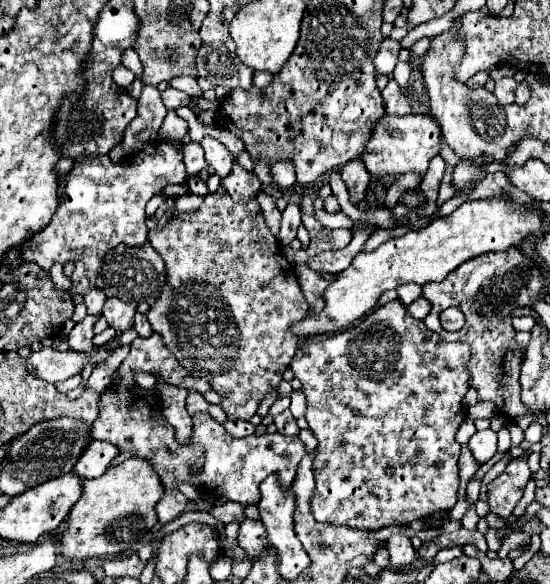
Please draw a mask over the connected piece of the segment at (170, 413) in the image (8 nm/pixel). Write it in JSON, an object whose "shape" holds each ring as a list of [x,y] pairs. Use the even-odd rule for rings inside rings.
{"shape":[[[155,375],[155,395],[159,397],[161,413],[167,419],[167,423],[175,429],[175,439],[179,445],[189,445],[193,435],[193,419],[185,409],[185,399],[189,395],[187,389],[169,385],[161,375]]]}

